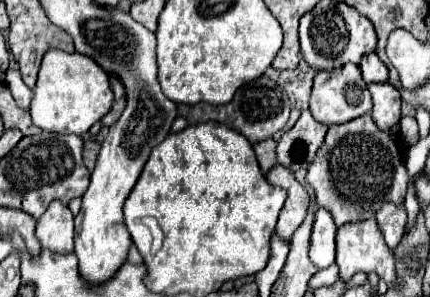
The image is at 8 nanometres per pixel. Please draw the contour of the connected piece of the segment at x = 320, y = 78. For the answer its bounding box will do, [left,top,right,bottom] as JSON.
[310,64,372,124]

